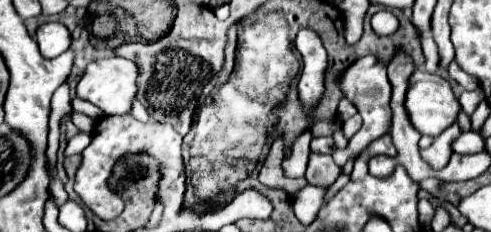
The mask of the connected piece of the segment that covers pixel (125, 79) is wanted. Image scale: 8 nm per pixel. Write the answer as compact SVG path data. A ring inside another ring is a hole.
M121 56L95 60L85 68L85 74L77 84L77 96L99 106L105 114L129 114L133 98L137 96L137 74L137 64Z

